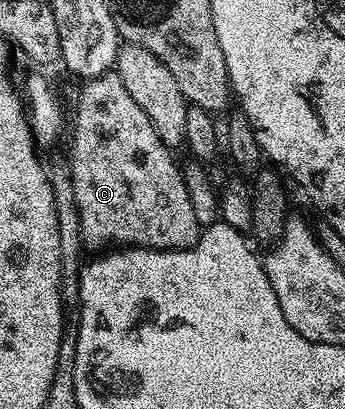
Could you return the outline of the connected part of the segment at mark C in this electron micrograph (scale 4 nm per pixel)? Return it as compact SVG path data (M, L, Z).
M115 73L98 75L94 79L87 80L83 86L84 88L80 91L80 100L76 103L76 120L73 123L71 120L70 123L70 131L72 127L72 159L67 160L67 165L74 185L74 201L80 214L80 235L84 239L85 248L108 249L113 245L119 245L120 247L149 247L159 251L185 251L193 247L200 240L202 223L200 227L196 207L192 204L192 195L188 192L187 185L184 184L184 175L180 172L175 157L172 156L175 154L160 140L160 135L154 129L150 117L146 117L146 113L142 113L142 105L138 105L138 101L134 101L134 97L130 97L130 93L126 93L126 85L122 85L122 77L118 77Z

